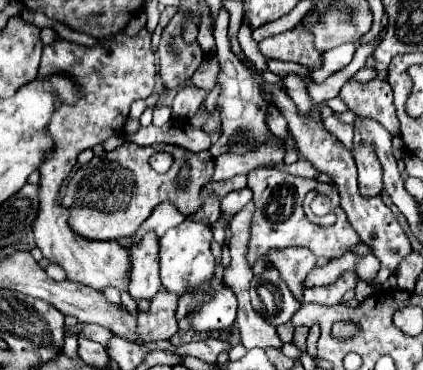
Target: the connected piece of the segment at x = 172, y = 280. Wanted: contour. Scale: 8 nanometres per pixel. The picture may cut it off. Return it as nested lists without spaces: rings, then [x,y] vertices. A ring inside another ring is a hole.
[[[184,220],[160,238],[160,280],[162,290],[184,296],[188,290],[198,290],[214,276],[214,256],[210,252],[212,230],[202,222]]]

